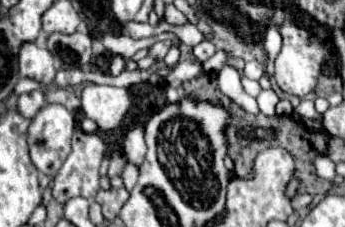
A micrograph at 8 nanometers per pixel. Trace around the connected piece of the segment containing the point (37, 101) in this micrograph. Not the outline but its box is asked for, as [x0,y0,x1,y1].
[17,91,45,119]

